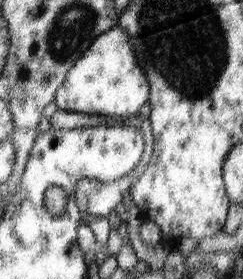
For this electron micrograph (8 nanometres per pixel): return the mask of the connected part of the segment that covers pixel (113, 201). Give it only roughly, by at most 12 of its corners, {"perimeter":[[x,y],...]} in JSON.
{"perimeter":[[139,114],[112,118],[145,138],[139,163],[126,177],[80,180],[74,190],[82,216],[107,218],[144,173],[153,153],[150,121]]}

